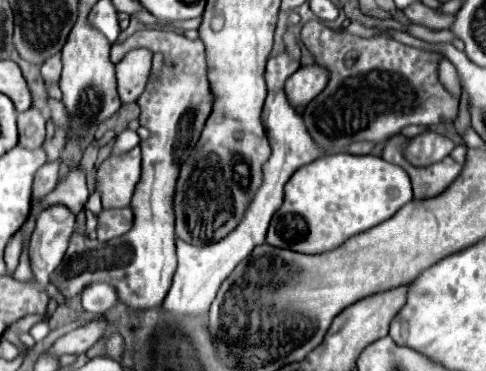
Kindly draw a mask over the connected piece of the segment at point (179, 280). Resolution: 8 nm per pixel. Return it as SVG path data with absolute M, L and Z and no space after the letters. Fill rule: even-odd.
M280 54L276 58L268 58L266 64L266 84L268 84L268 98L264 104L262 112L262 124L266 128L270 146L272 146L272 156L264 164L264 184L256 192L252 204L248 206L242 222L234 232L230 232L226 238L220 242L208 244L208 246L192 246L186 244L184 240L176 240L176 256L178 256L178 268L172 280L172 288L168 296L164 298L164 308L180 314L180 316L206 316L212 300L216 298L216 292L220 284L230 276L230 272L252 252L254 246L264 244L266 230L270 224L272 214L280 208L280 202L284 198L284 184L288 178L304 164L310 164L312 160L320 158L322 154L330 152L328 148L318 146L308 130L304 128L304 120L300 114L288 104L286 94L284 94L284 82L288 76L292 76L300 68L300 62L292 60L288 54Z

